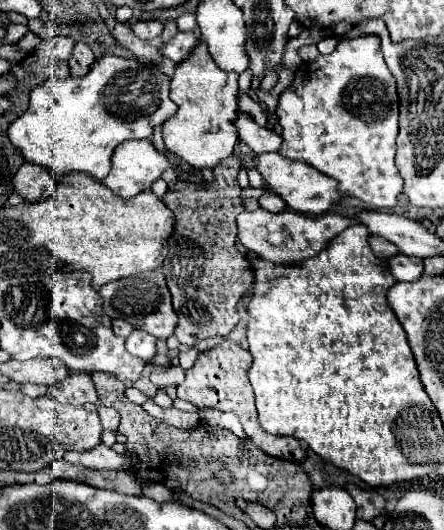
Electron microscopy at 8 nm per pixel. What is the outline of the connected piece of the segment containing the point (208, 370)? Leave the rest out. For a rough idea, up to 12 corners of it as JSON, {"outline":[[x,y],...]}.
{"outline":[[224,340],[198,354],[178,398],[234,412],[274,458],[304,462],[296,438],[260,428],[250,352]]}

